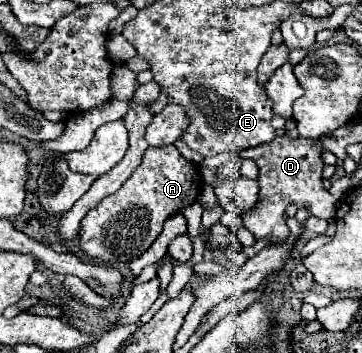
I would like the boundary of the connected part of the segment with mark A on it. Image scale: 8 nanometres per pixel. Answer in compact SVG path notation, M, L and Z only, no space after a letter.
M175 145L149 147L123 187L83 217L79 231L81 249L91 259L115 263L123 273L129 273L129 263L151 247L163 231L165 219L199 201L203 187L205 183L203 177L197 175L197 165L183 159Z

